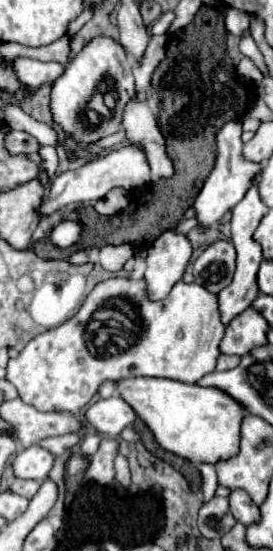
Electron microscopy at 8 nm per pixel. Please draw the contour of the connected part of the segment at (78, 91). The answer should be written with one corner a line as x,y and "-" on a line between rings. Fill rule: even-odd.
98,36
94,38
90,44
86,44
66,66
66,72
54,82
52,86
52,94
50,94
50,110
52,110
52,118
54,122
60,126
60,130
64,132
64,136
68,140
72,140
80,150
88,150
92,144
96,144
98,140
118,132
122,128
122,114
128,106
128,102
134,98
134,76
132,76
132,62
126,56
124,48
114,42
108,36
-
104,80
112,80
118,100
116,100
116,108
112,114
112,120
104,120
98,128
90,128
82,124
82,112
84,106
90,102
90,98
94,96
96,88
104,82

